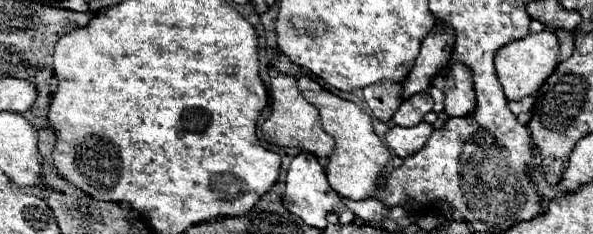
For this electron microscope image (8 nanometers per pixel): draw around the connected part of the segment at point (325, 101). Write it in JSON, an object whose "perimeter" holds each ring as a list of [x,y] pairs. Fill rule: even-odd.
{"perimeter":[[[310,75],[298,77],[298,87],[300,87],[302,95],[312,105],[318,107],[324,131],[330,133],[336,141],[334,151],[332,151],[332,155],[328,159],[328,165],[326,165],[326,175],[328,175],[330,187],[340,197],[346,197],[346,199],[354,199],[354,201],[370,199],[378,191],[380,177],[384,175],[384,169],[386,169],[386,165],[392,157],[390,149],[374,133],[370,115],[366,115],[356,103],[340,99],[338,95],[334,95],[328,89],[324,89],[322,85],[318,85]]]}

